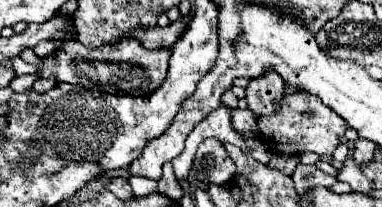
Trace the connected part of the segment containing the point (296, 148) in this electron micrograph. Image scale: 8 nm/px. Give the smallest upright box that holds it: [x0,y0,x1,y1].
[258,91,348,155]

